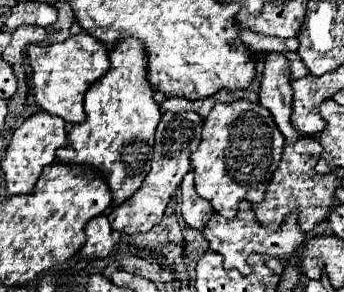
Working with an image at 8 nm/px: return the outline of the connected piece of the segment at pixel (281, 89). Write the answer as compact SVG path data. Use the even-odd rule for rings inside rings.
M266 53L264 57L264 73L262 73L262 83L260 83L260 105L264 105L270 113L278 129L282 131L286 143L294 143L302 133L298 133L292 123L292 87L290 87L290 61L286 59L284 53Z

